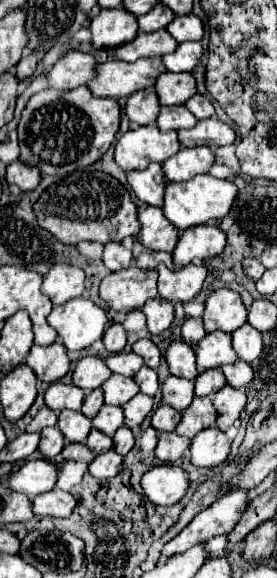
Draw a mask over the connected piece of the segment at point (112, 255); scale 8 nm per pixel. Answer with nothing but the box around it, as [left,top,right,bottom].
[102,243,132,271]

